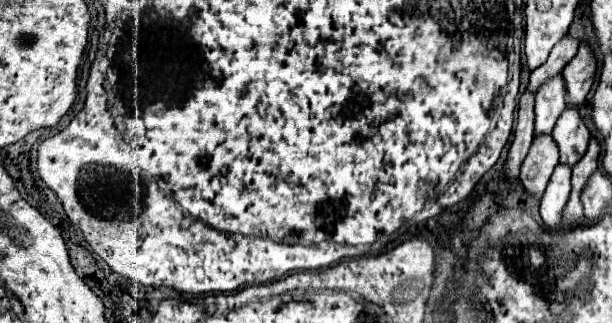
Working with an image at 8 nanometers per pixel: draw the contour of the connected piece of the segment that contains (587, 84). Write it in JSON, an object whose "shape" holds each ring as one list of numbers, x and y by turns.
{"shape":[[584,41,578,47,576,57,562,71,566,79,566,89,568,89,568,103,574,103,574,105,584,103,594,83,594,71,596,71,596,57,592,55,590,45]]}

